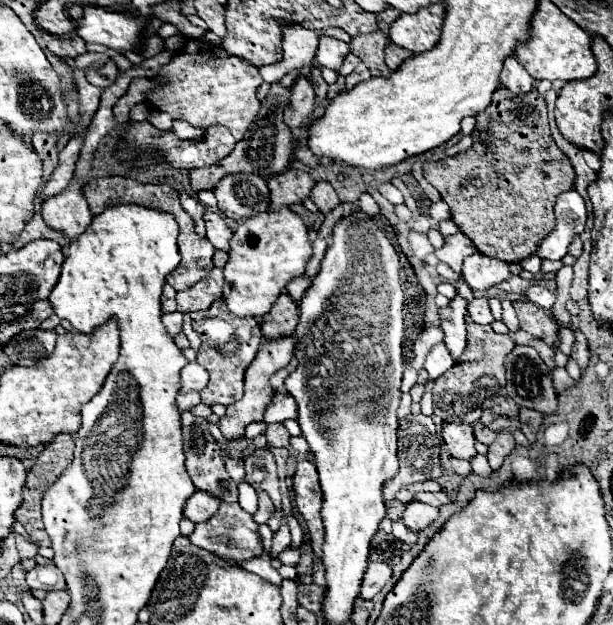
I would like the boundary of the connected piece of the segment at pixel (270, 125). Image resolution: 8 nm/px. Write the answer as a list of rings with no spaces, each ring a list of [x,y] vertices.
[[[272,84],[270,92],[266,94],[266,98],[262,100],[260,112],[254,120],[254,124],[250,126],[250,130],[246,134],[250,134],[250,138],[244,138],[240,142],[236,142],[232,154],[228,154],[222,162],[210,166],[210,168],[198,168],[198,170],[190,170],[190,184],[194,192],[200,190],[214,190],[214,186],[228,174],[240,174],[240,172],[254,172],[260,174],[264,178],[270,178],[274,174],[280,174],[286,170],[286,166],[290,164],[290,156],[292,156],[292,148],[294,148],[294,134],[292,130],[282,122],[282,106],[286,106],[286,100],[290,100],[290,90],[282,88],[280,84]]]

